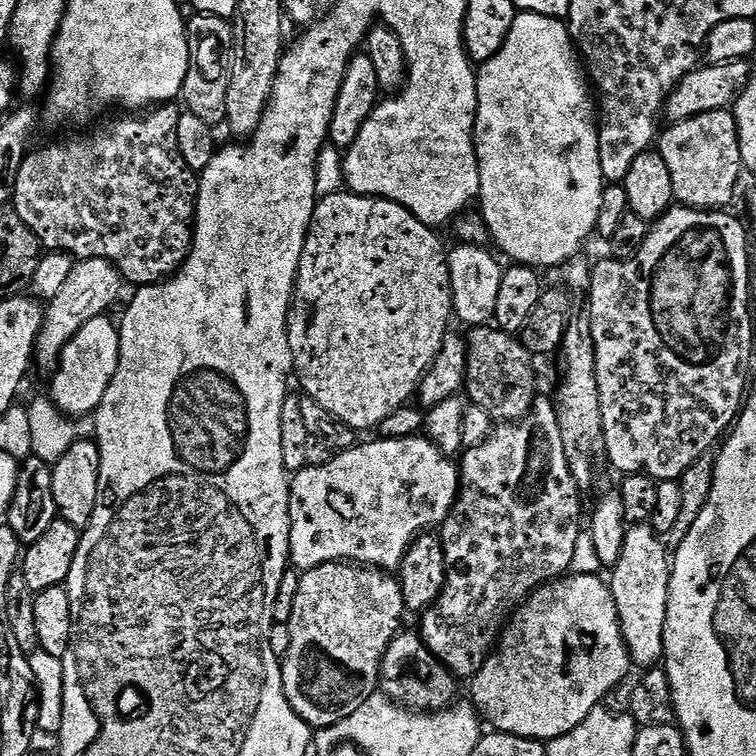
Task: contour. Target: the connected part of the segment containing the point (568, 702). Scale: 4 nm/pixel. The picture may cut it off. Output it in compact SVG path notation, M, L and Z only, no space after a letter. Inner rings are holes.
M565 574L559 580L540 585L519 608L512 614L512 619L508 621L493 653L488 661L482 666L482 670L471 681L472 697L471 703L477 713L485 721L492 723L491 727L497 732L509 732L515 736L525 736L531 740L542 740L551 742L558 739L562 734L574 730L584 719L589 716L595 708L601 707L604 700L624 679L628 676L628 668L633 667L631 656L628 654L628 646L624 641L624 635L620 632L620 618L616 603L612 597L611 587L607 583L600 581L599 575L577 576L575 574Z

